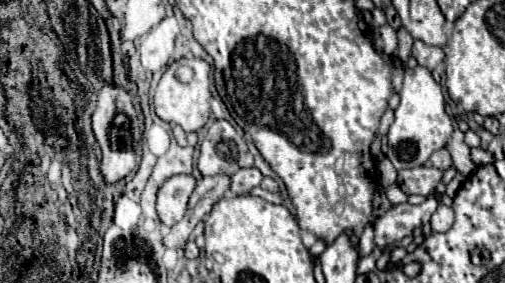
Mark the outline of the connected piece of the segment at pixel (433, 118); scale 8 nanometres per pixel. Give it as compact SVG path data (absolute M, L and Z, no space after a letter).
M423 66L415 68L405 68L405 78L403 78L403 88L401 88L401 102L399 108L395 110L395 122L389 128L389 150L387 158L393 162L397 170L403 168L417 168L429 160L429 156L443 148L447 140L451 138L453 126L451 118L445 110L445 98L441 86L433 80L431 72Z

